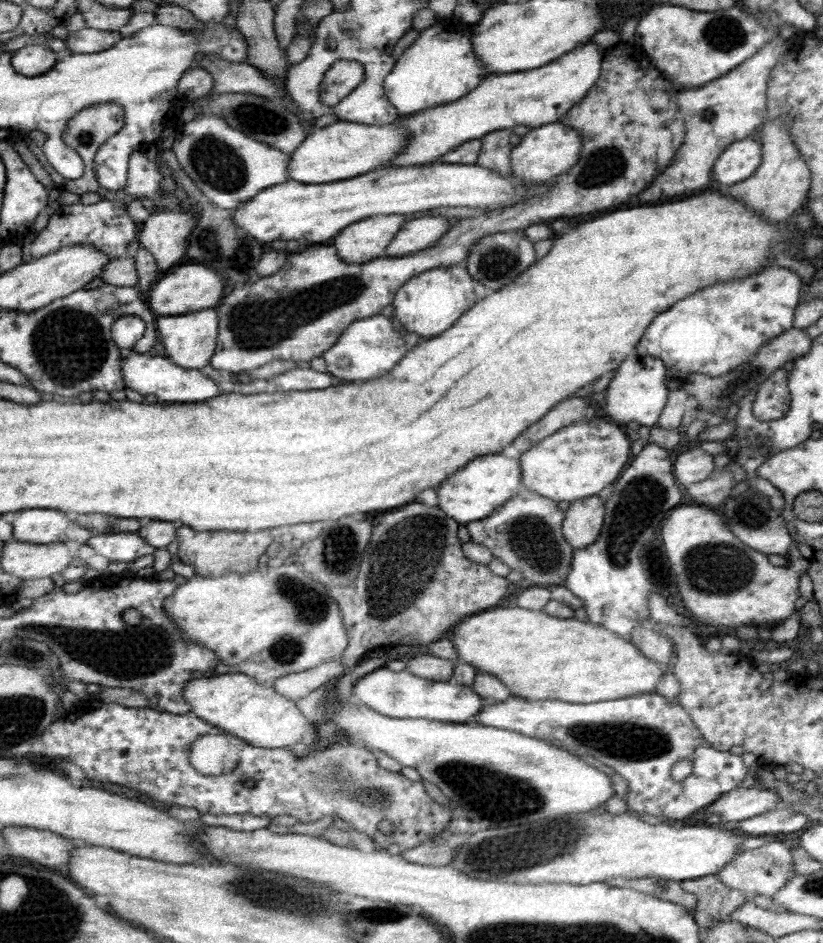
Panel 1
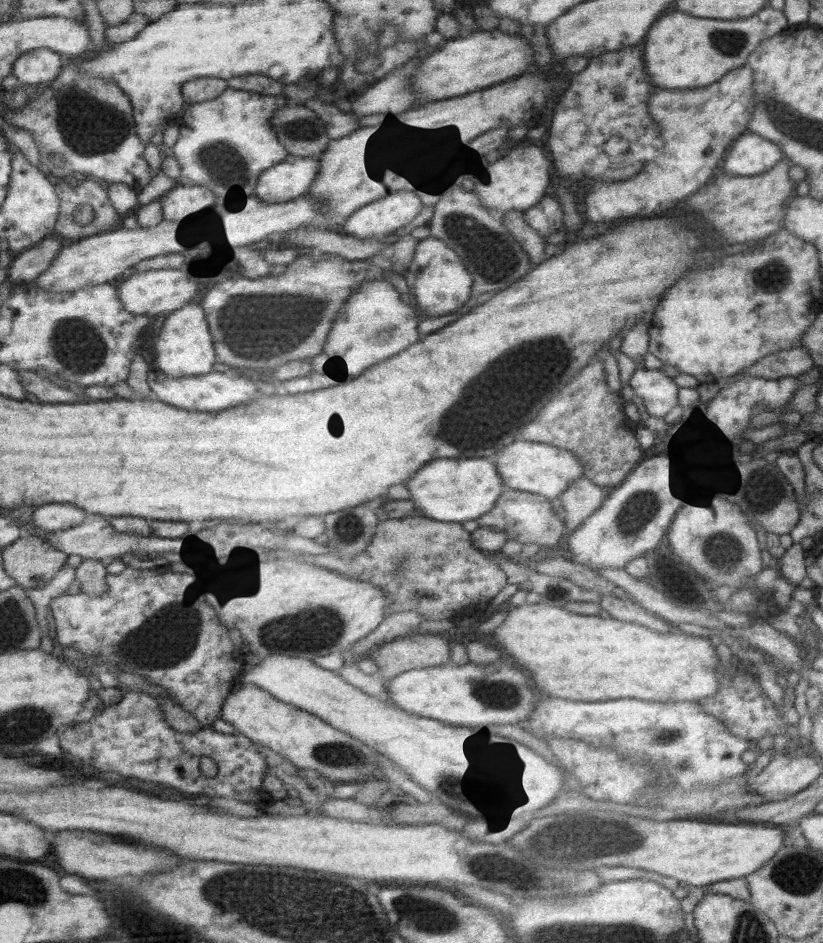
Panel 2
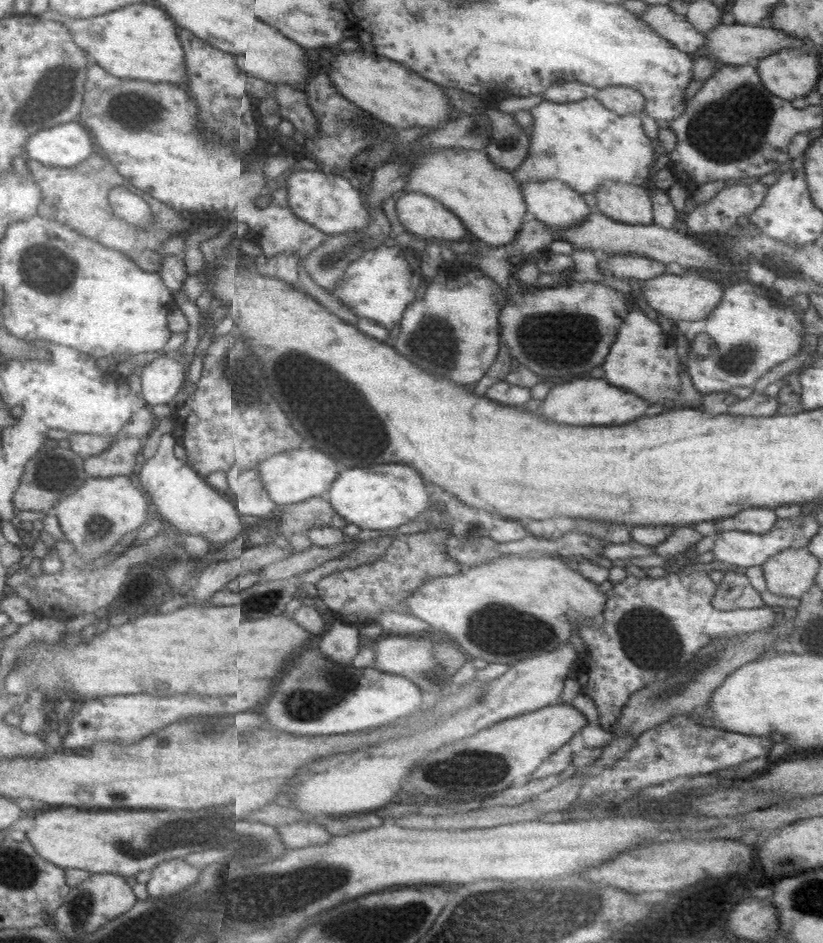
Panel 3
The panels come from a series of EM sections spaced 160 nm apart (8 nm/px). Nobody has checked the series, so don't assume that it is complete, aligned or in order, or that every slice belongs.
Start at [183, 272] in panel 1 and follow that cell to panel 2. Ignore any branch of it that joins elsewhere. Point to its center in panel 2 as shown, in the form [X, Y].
[155, 292]

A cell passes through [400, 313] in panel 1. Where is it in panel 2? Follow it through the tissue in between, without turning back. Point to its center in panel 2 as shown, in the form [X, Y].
[439, 279]

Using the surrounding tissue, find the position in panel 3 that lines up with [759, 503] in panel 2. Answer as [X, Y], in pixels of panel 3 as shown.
[63, 494]

